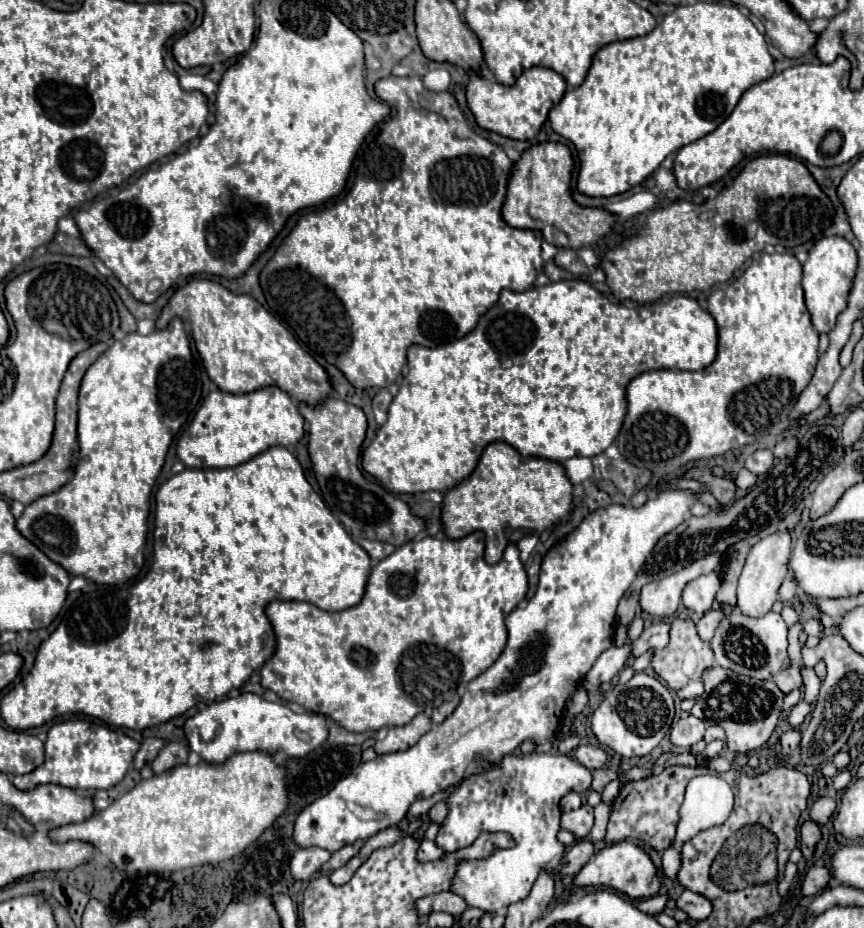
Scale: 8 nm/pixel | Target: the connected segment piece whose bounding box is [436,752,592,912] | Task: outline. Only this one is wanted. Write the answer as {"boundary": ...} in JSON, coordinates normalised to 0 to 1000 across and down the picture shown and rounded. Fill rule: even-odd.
{"boundary":[[[616,810],[611,815],[583,815],[579,821],[579,828],[565,830],[563,834],[542,836],[535,841],[535,845],[525,851],[525,856],[516,862],[521,869],[519,881],[507,894],[505,909],[514,914],[516,918],[525,918],[530,914],[544,912],[558,897],[583,897],[590,899],[595,905],[593,914],[576,914],[574,922],[565,922],[563,927],[551,929],[532,929],[528,946],[523,950],[523,961],[535,966],[544,976],[565,981],[565,983],[581,983],[595,972],[602,972],[602,968],[611,966],[611,959],[616,959],[618,948],[623,946],[625,938],[632,935],[634,940],[648,933],[648,927],[653,922],[653,912],[646,907],[644,897],[648,892],[646,886],[646,864],[648,858],[657,853],[681,853],[685,845],[685,830],[674,825],[664,819],[660,813],[623,813]]]}

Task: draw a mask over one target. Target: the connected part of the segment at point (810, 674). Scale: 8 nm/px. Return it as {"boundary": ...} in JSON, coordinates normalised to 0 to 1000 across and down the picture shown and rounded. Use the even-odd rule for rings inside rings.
{"boundary":[[[932,720],[926,723],[932,739],[931,755],[938,759],[944,755],[950,739],[950,734],[941,722],[941,720]]]}

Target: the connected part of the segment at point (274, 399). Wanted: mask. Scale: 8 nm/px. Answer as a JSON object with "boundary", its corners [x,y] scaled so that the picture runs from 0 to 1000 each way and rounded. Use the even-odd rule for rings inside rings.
{"boundary":[[[310,416],[289,425],[243,422],[222,457],[206,474],[206,494],[218,504],[264,504],[287,498],[313,481],[343,481],[352,470],[352,450],[343,433],[322,416]]]}

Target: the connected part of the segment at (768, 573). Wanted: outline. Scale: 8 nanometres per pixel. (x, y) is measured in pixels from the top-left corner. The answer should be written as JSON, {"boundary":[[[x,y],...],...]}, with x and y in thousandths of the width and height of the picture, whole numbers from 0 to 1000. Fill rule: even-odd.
{"boundary":[[[898,573],[894,578],[887,578],[877,586],[870,588],[859,619],[854,623],[854,657],[859,662],[866,662],[868,666],[882,666],[891,659],[894,651],[900,647],[900,636],[907,627],[912,603],[914,603],[914,575],[912,573]]]}

